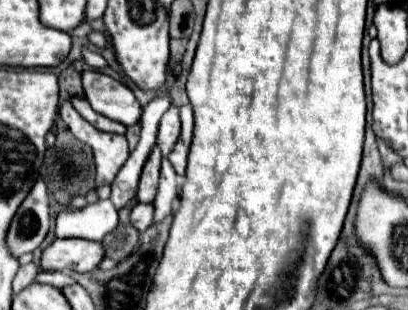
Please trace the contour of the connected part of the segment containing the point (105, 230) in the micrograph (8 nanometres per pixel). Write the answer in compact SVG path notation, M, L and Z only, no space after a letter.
M109 199L87 204L79 210L61 210L57 214L57 238L83 238L101 242L117 226L117 208Z

